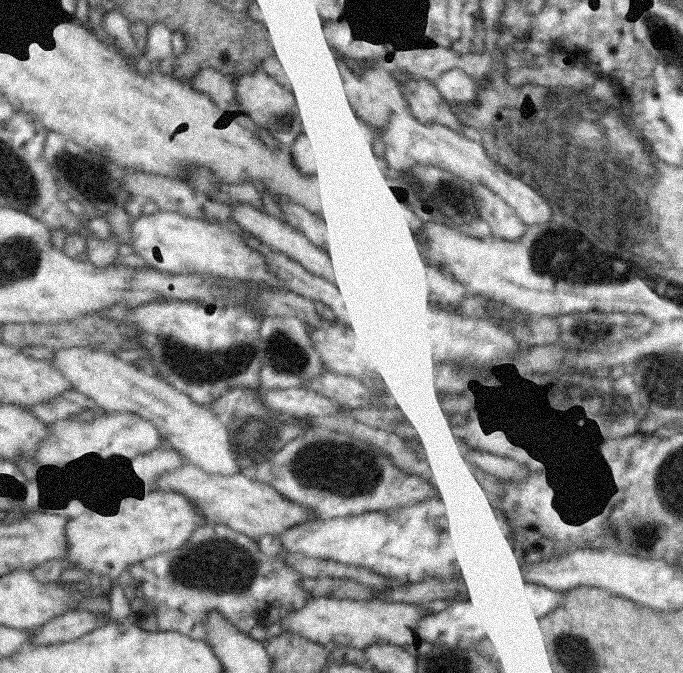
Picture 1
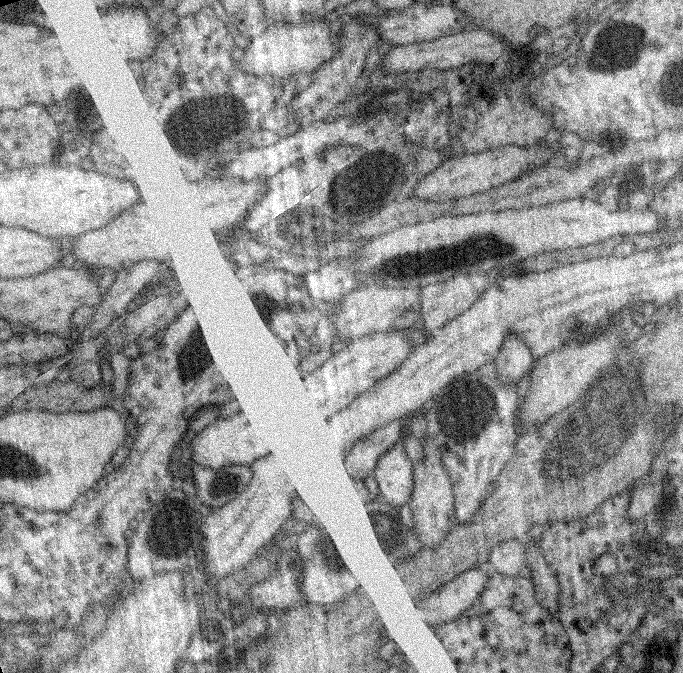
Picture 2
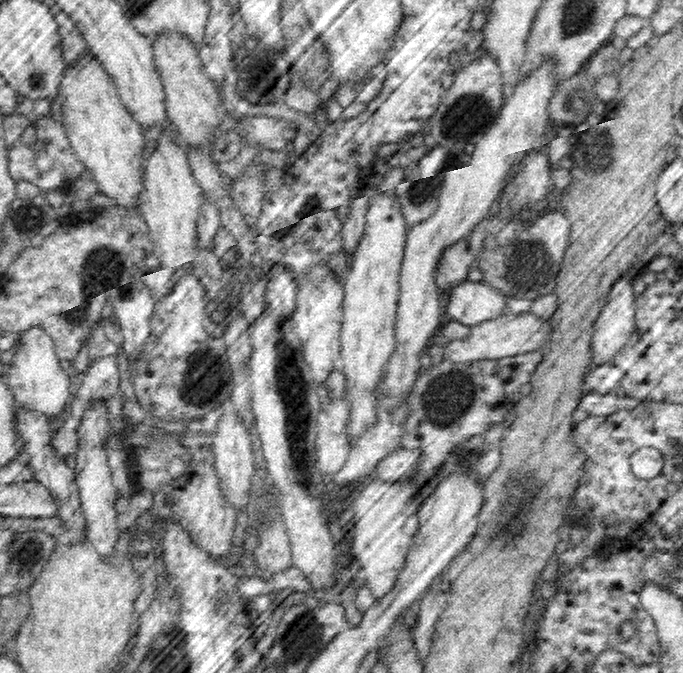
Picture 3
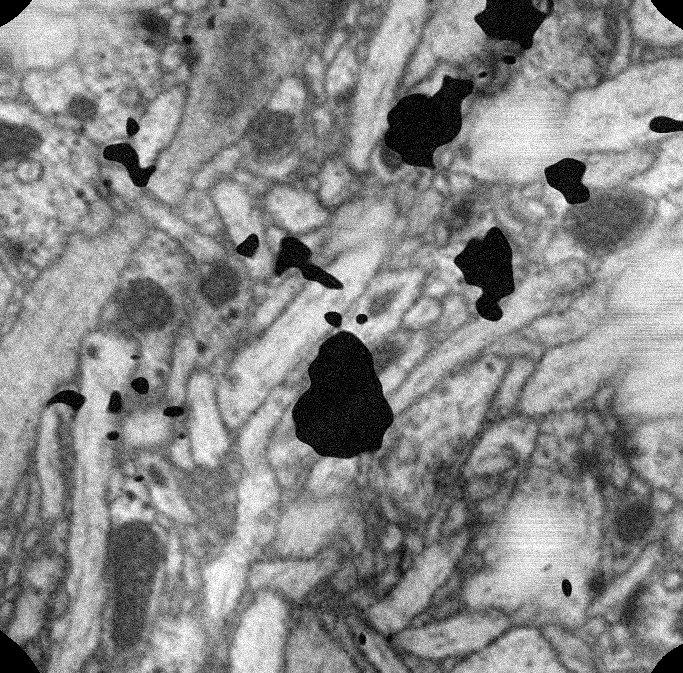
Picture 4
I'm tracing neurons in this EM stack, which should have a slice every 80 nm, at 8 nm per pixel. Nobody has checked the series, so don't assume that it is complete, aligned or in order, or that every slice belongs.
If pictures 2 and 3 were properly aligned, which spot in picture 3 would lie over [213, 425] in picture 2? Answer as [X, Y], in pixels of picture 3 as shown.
[363, 206]

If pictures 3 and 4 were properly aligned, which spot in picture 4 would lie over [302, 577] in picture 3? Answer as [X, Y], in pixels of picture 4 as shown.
[182, 514]

